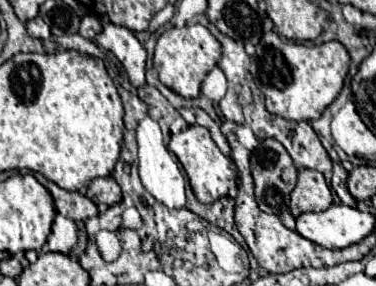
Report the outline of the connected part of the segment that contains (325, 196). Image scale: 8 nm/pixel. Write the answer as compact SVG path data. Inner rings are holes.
M301 171L295 189L291 191L289 209L293 217L303 211L325 211L333 203L331 189L325 183L325 177L319 171Z

